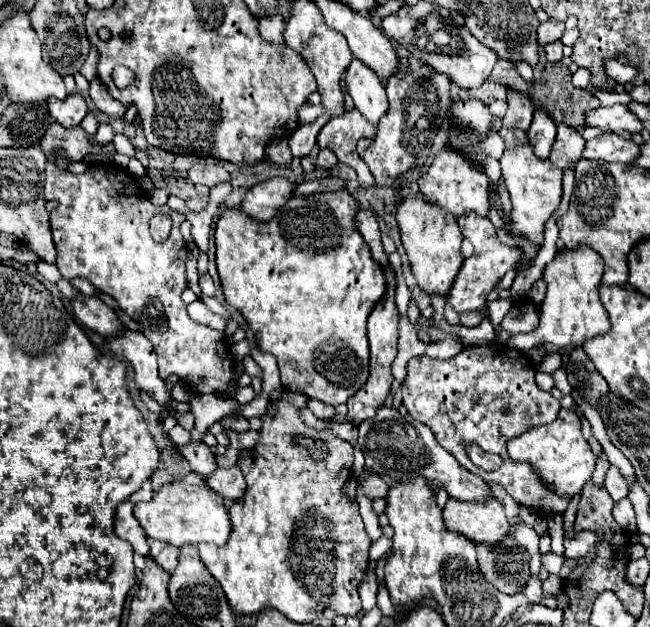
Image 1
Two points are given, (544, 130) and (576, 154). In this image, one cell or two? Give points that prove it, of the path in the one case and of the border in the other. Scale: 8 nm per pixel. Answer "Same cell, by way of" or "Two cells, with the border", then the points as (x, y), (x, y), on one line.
Two cells, with the border (549, 160), (553, 144), (556, 140), (557, 126)

